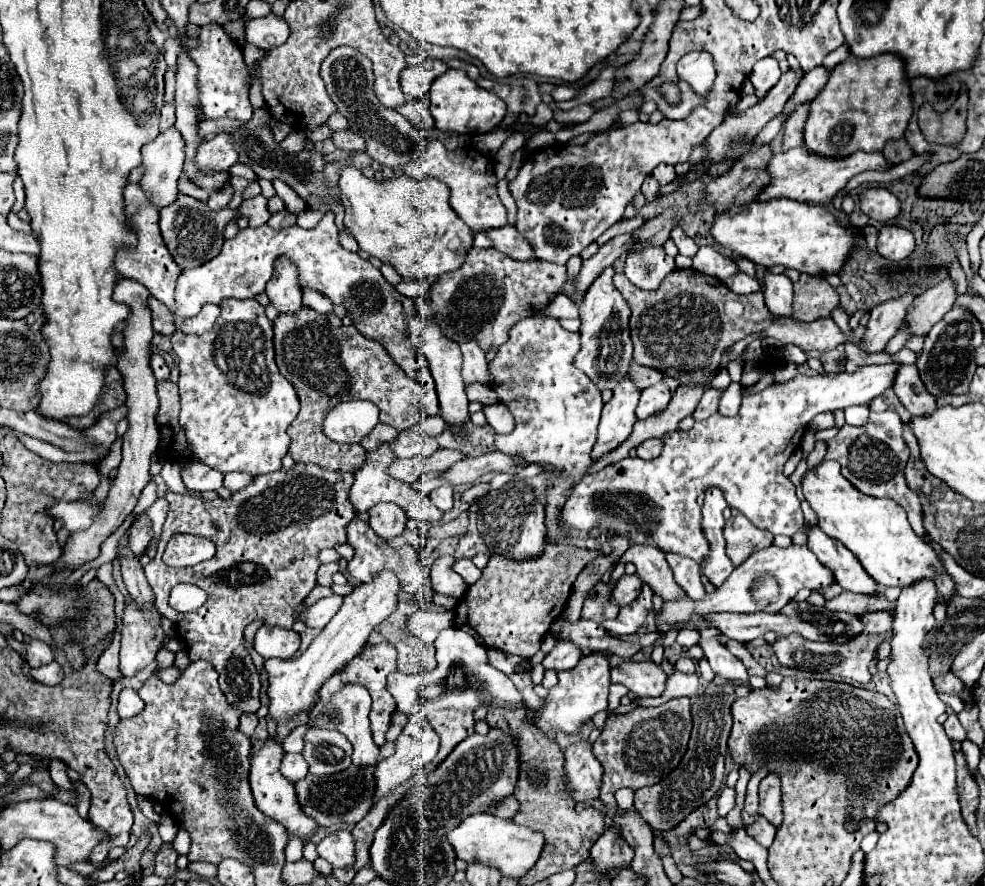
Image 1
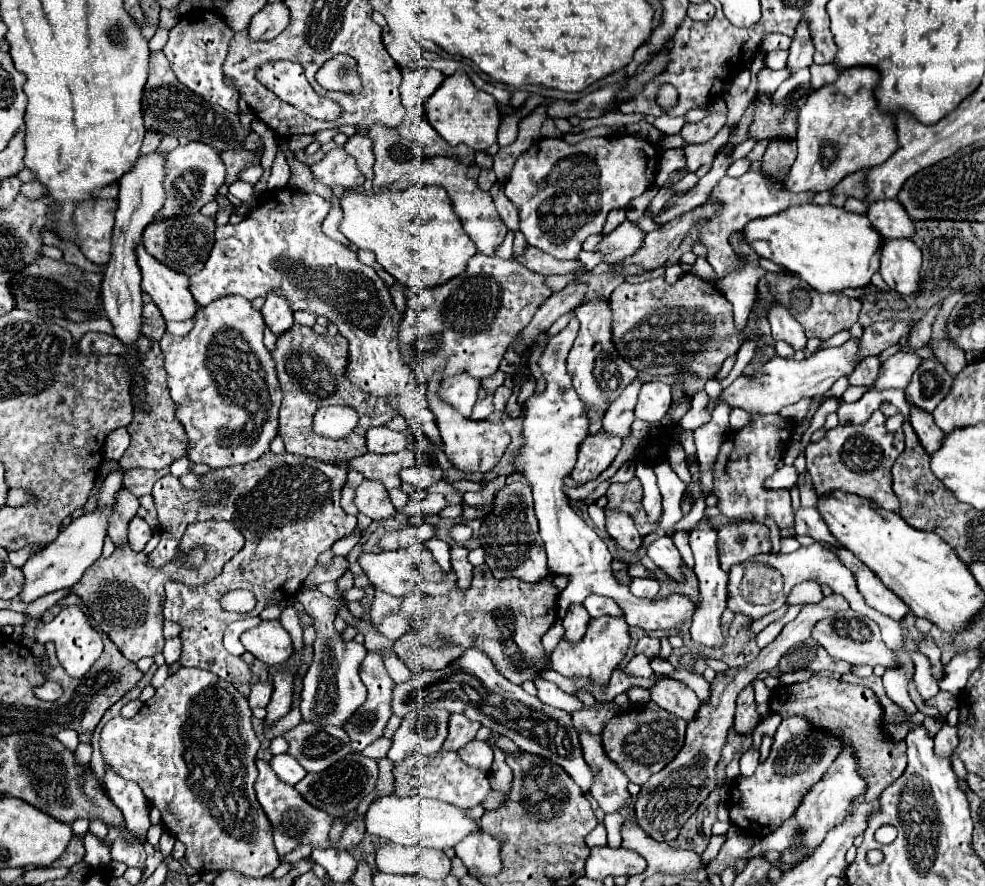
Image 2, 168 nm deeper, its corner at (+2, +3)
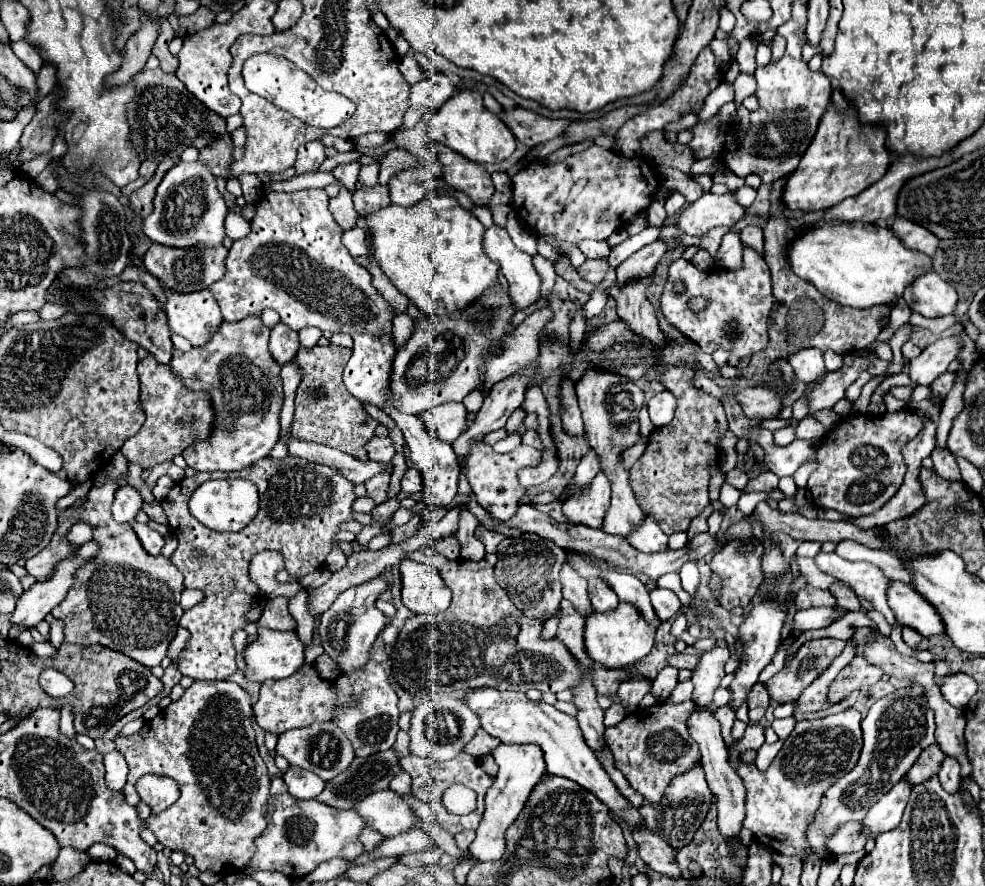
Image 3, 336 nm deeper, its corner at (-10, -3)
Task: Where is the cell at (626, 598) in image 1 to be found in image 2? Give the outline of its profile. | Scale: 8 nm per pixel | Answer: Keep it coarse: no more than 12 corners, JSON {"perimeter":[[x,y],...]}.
{"perimeter":[[632,578],[630,592],[656,598],[660,584],[652,578]]}

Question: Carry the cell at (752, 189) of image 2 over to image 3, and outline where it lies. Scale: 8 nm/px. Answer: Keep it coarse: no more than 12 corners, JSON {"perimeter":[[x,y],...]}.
{"perimeter":[[704,194],[674,226],[702,236],[734,226],[746,210],[734,194]]}

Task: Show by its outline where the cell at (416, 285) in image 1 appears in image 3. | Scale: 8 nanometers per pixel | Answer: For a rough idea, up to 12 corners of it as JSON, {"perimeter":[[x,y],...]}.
{"perimeter":[[406,312],[392,320],[396,350],[414,332],[414,322]]}

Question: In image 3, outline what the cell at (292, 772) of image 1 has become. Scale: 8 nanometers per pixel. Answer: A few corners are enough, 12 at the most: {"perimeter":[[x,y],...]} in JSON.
{"perimeter":[[290,768],[284,778],[296,800],[312,800],[326,786],[316,774]]}

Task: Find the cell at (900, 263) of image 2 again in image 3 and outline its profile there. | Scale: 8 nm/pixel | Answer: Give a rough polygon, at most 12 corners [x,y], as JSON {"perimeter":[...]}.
{"perimeter":[[936,272],[904,292],[924,318],[956,310],[958,294]]}

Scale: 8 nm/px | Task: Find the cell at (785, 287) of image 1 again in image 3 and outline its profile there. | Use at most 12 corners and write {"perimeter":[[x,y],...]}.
{"perimeter":[[816,348],[790,356],[794,374],[812,384],[826,376],[822,352]]}

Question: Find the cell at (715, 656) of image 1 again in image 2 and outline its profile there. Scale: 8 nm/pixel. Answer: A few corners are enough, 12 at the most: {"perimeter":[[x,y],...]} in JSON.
{"perimeter":[[704,516],[690,532],[700,610],[690,638],[724,646],[728,572],[718,562],[716,530]]}

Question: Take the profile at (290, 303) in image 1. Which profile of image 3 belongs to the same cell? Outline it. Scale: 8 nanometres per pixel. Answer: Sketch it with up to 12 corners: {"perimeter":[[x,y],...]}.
{"perimeter":[[284,324],[270,332],[270,354],[278,366],[298,354],[298,334]]}

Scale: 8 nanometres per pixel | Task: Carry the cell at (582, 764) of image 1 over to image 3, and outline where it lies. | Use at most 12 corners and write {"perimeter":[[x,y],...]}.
{"perimeter":[[648,678],[620,684],[620,698],[626,712],[634,712],[650,692]]}

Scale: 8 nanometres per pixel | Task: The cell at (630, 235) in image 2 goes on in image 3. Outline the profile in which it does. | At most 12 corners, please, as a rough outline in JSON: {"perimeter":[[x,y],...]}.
{"perimeter":[[586,260],[578,268],[586,282],[602,282],[608,260]]}

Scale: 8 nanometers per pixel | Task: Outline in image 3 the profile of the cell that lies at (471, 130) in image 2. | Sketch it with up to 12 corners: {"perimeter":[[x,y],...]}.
{"perimeter":[[456,92],[428,122],[428,136],[480,164],[506,160],[516,140]]}

